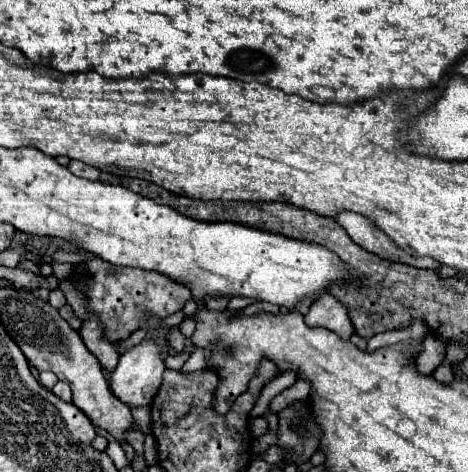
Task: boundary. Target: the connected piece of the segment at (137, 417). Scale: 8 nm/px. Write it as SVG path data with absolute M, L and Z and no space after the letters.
M132 407L132 415L134 415L134 421L140 427L140 431L148 435L150 433L150 411L148 411L148 407Z

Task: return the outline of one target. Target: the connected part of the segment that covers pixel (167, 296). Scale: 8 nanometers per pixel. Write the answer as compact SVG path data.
M88 253L88 303L90 311L96 313L106 329L108 341L122 341L128 339L138 327L148 323L150 319L162 319L176 311L182 311L182 307L192 299L192 293L188 287L156 273L156 271L144 271L144 269L132 269L132 267L112 267L110 263L102 261L96 255Z

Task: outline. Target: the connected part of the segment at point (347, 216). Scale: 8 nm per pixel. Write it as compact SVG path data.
M338 213L336 221L340 223L340 227L350 235L350 239L364 247L370 253L376 253L384 259L392 259L392 261L400 261L412 267L420 267L420 269L440 269L440 263L434 259L426 259L426 257L412 257L406 255L402 249L398 249L396 245L392 245L392 241L380 231L376 229L366 217L356 215L356 213Z

